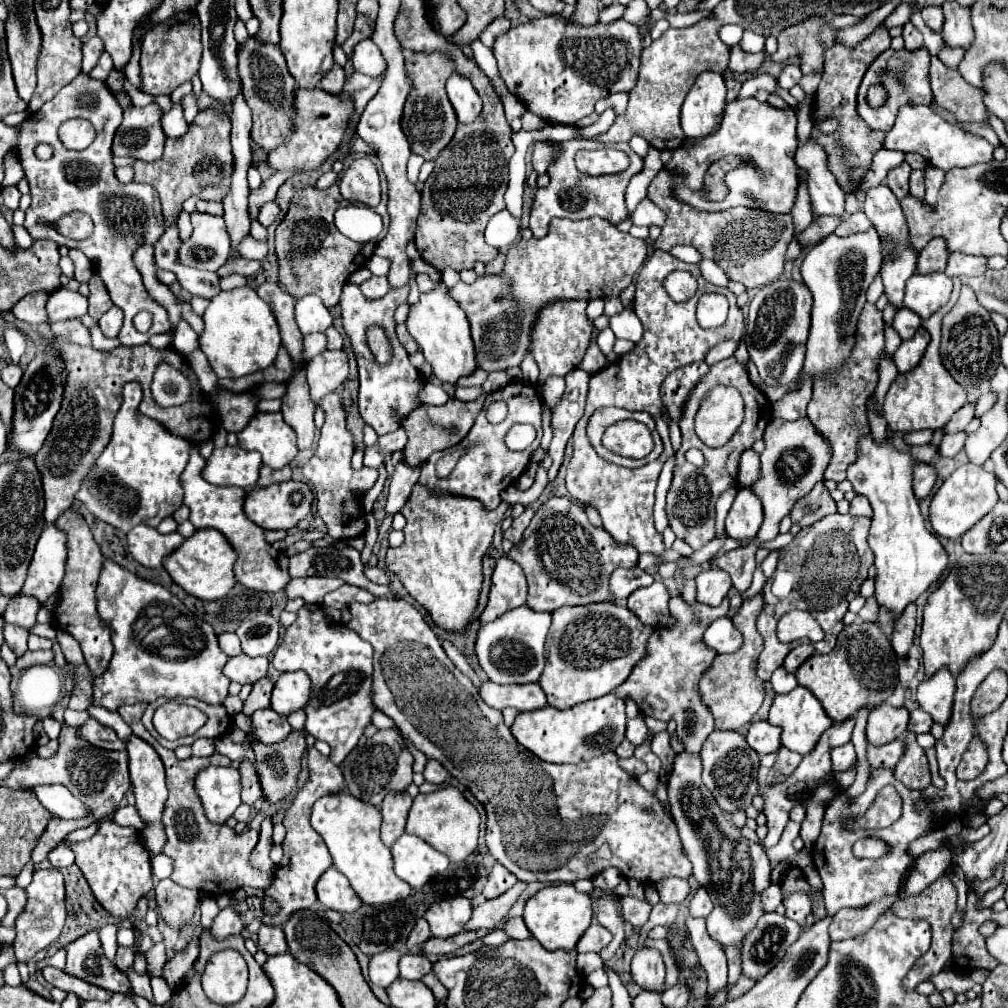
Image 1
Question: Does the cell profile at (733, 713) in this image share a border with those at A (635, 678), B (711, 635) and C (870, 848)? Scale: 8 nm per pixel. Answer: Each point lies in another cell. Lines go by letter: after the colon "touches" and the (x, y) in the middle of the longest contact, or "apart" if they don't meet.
A: touches (699, 693)
B: touches (740, 634)
C: apart

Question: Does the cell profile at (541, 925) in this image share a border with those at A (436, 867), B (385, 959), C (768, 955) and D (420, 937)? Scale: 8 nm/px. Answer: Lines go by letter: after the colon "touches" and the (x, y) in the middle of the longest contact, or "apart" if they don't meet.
A: apart
B: apart
C: apart
D: apart

